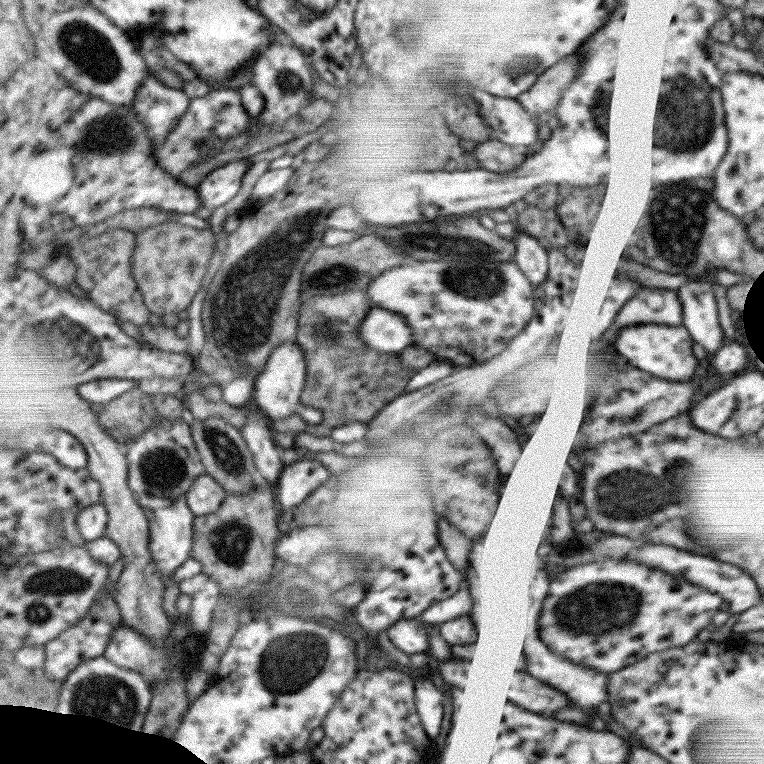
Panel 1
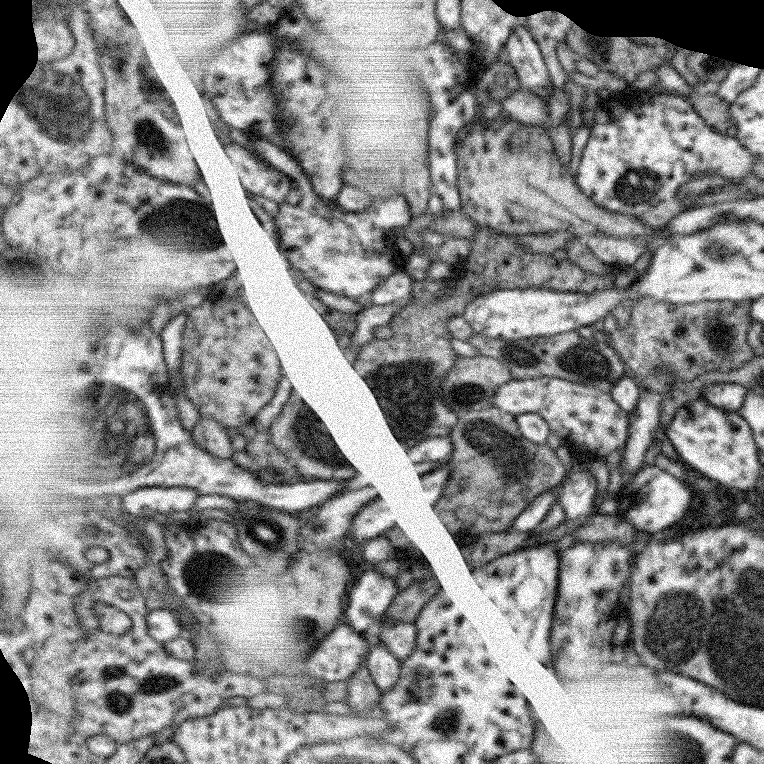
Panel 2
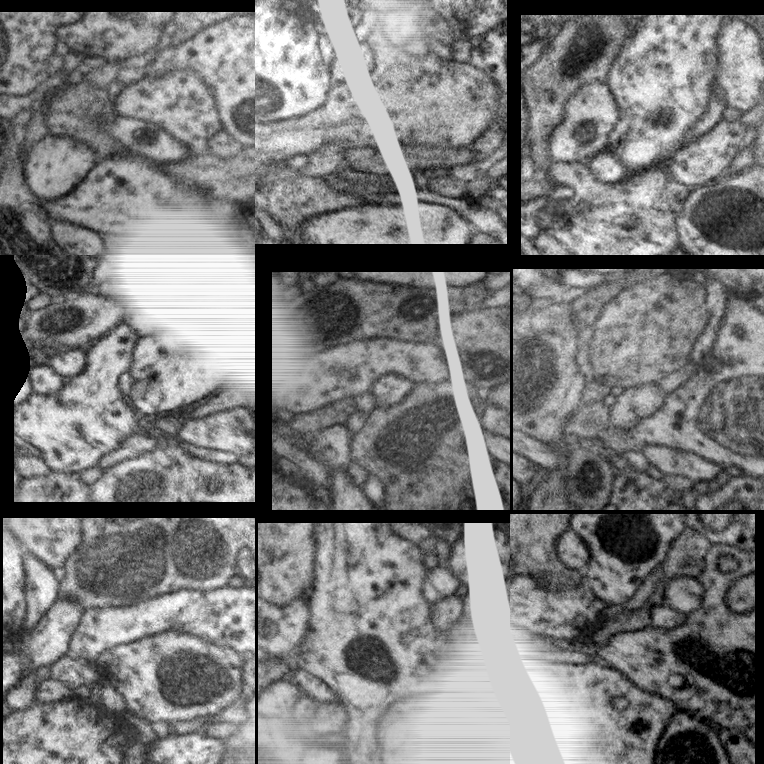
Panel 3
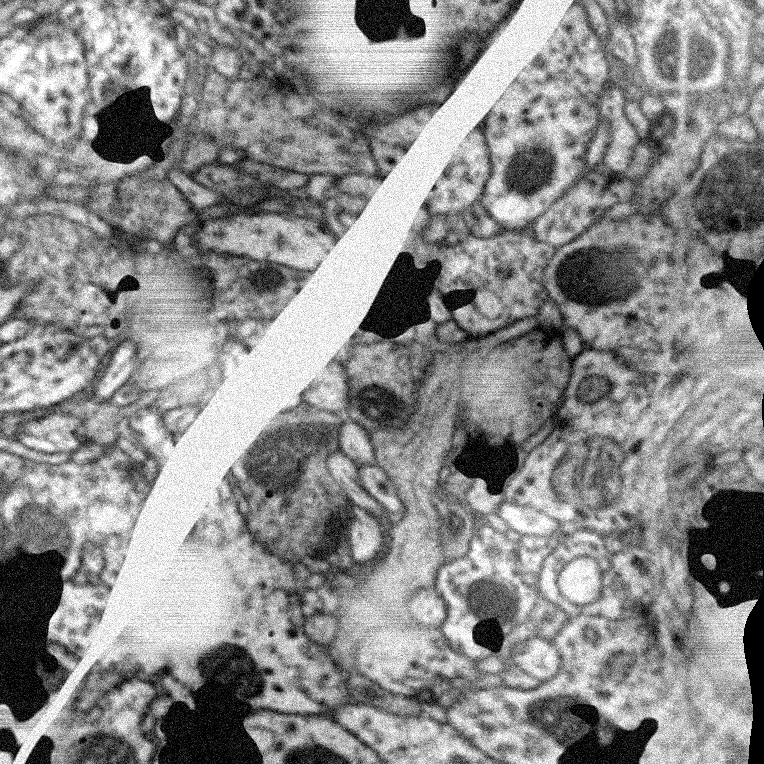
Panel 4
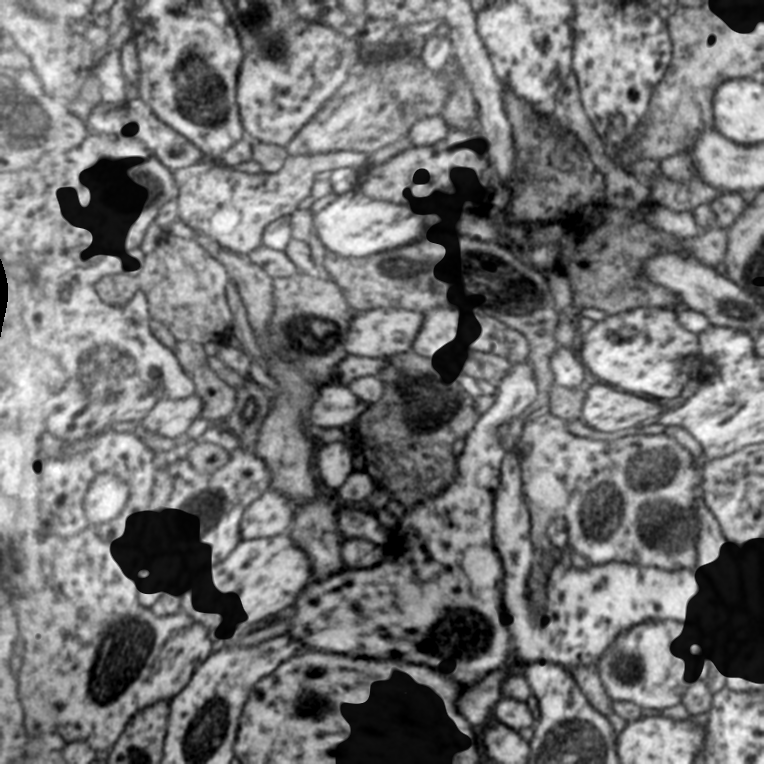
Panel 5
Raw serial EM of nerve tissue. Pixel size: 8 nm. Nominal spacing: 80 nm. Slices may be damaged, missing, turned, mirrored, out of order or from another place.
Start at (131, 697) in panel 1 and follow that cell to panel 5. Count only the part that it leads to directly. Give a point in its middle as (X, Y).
(141, 747)

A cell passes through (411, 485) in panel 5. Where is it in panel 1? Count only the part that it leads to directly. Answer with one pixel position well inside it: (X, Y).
(344, 394)

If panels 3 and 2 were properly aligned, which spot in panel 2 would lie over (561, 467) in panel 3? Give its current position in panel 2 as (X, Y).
(289, 512)

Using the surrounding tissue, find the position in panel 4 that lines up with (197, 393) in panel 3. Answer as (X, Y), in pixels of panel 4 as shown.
(46, 399)

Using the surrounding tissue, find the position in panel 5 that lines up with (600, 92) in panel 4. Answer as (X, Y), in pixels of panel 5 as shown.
(141, 26)

